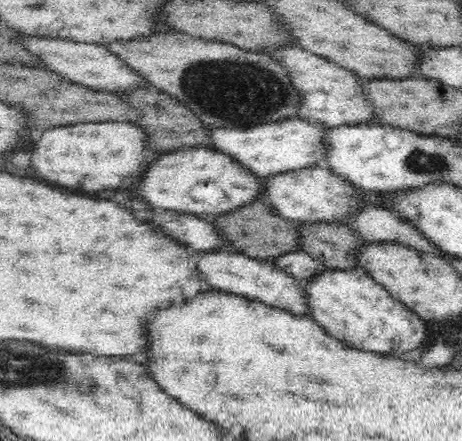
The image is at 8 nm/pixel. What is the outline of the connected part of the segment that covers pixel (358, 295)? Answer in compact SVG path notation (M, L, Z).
M327 269L305 286L309 293L310 316L329 336L346 341L353 348L402 358L416 354L419 346L429 340L427 327L431 323L393 298L363 269Z

